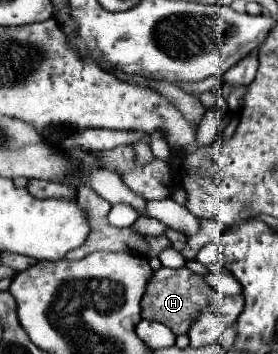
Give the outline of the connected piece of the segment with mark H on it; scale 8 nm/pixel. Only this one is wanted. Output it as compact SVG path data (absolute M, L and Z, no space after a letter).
M161 267L161 269L153 271L153 275L147 283L145 295L141 299L141 317L159 321L159 323L167 325L175 335L181 335L181 333L187 333L193 319L197 319L197 315L207 309L209 297L211 297L211 287L207 285L207 281L201 275L195 275L187 267L181 267L181 269Z

